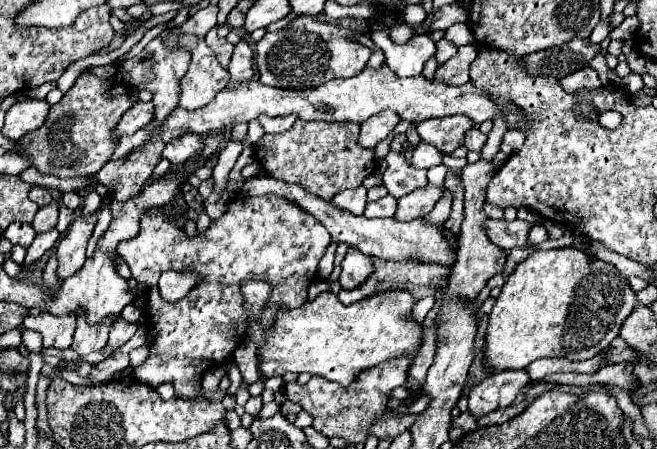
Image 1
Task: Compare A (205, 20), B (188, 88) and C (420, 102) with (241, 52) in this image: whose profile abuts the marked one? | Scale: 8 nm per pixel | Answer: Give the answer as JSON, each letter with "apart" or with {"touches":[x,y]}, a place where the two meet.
{"A":"apart","B":{"touches":[229,75]},"C":{"touches":[239,83]}}

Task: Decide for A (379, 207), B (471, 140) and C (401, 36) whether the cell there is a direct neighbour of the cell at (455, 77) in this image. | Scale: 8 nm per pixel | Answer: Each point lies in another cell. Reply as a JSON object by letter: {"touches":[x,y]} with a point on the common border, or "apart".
{"A":"apart","B":"apart","C":"apart"}

